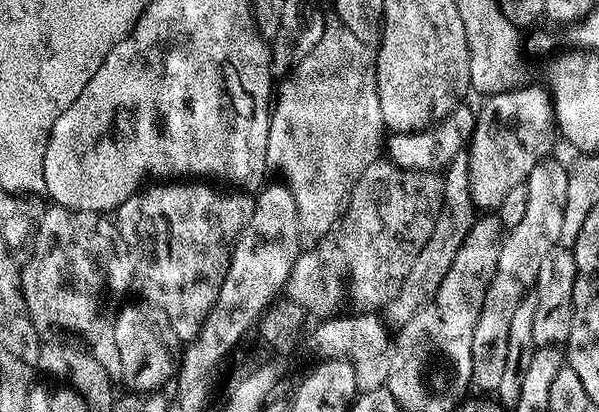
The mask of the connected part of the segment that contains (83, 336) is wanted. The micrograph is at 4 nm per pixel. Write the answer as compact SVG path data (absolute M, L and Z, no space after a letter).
M164 180L159 184L148 184L137 190L134 196L127 198L121 206L116 207L114 212L71 210L65 206L49 205L49 210L41 218L39 215L38 221L35 223L34 233L30 239L32 255L29 256L28 263L26 261L23 263L20 271L20 293L24 296L24 309L27 310L32 327L38 332L38 336L42 340L64 340L69 337L67 334L73 334L77 338L73 339L87 350L90 356L94 356L94 360L98 360L98 364L102 364L102 368L106 368L106 372L113 380L122 379L122 360L118 360L118 340L114 340L115 317L100 318L100 314L104 314L104 298L108 298L108 294L112 294L112 290L116 290L116 286L108 286L108 282L112 282L112 278L168 278L168 294L180 294L180 290L184 290L184 294L180 294L180 298L176 298L176 306L180 306L180 314L184 314L184 318L188 318L188 322L180 322L180 326L188 326L188 334L197 334L201 324L206 320L206 316L214 308L214 300L218 298L218 288L222 288L222 280L226 276L226 268L232 255L232 245L236 242L244 225L250 220L256 207L256 199L251 193L248 195L248 192L215 190L214 187L207 186L204 182L207 181Z

